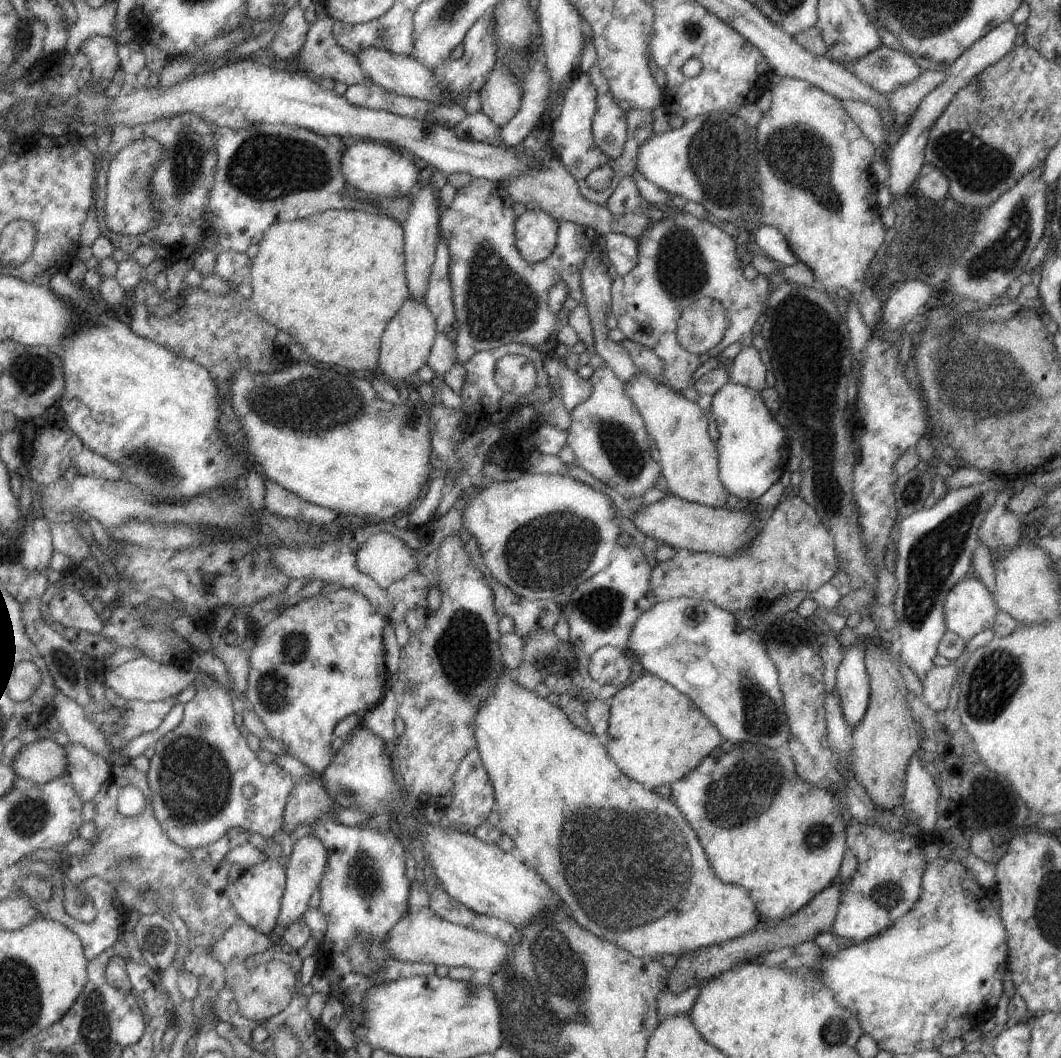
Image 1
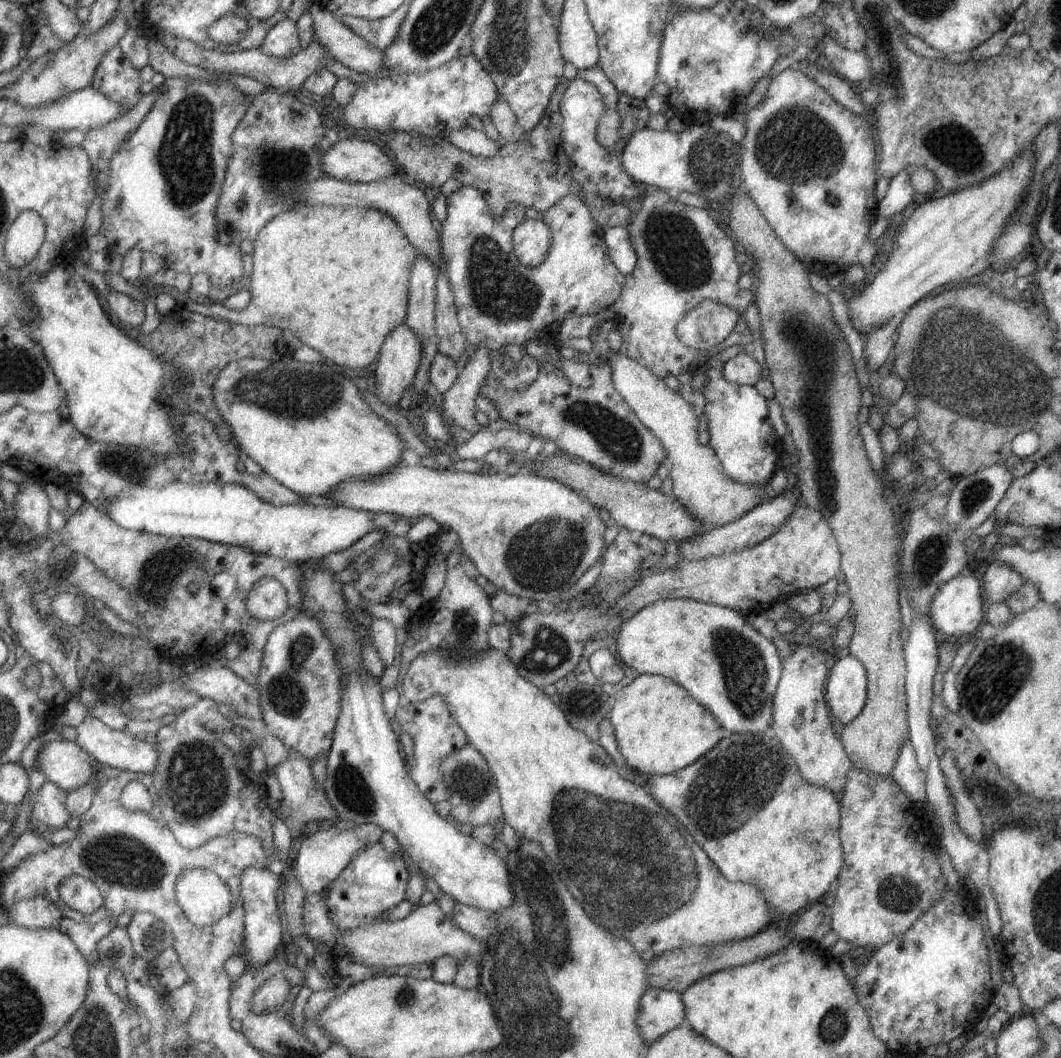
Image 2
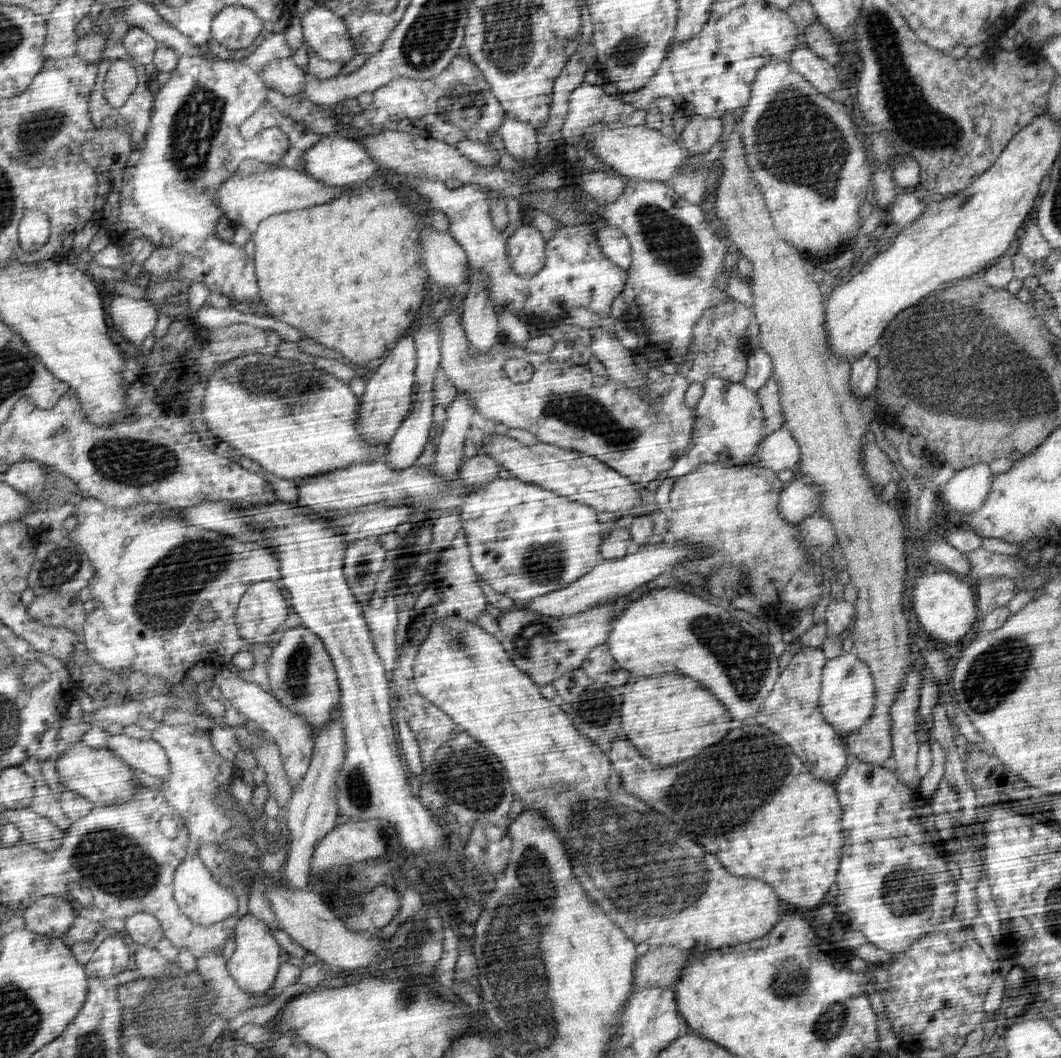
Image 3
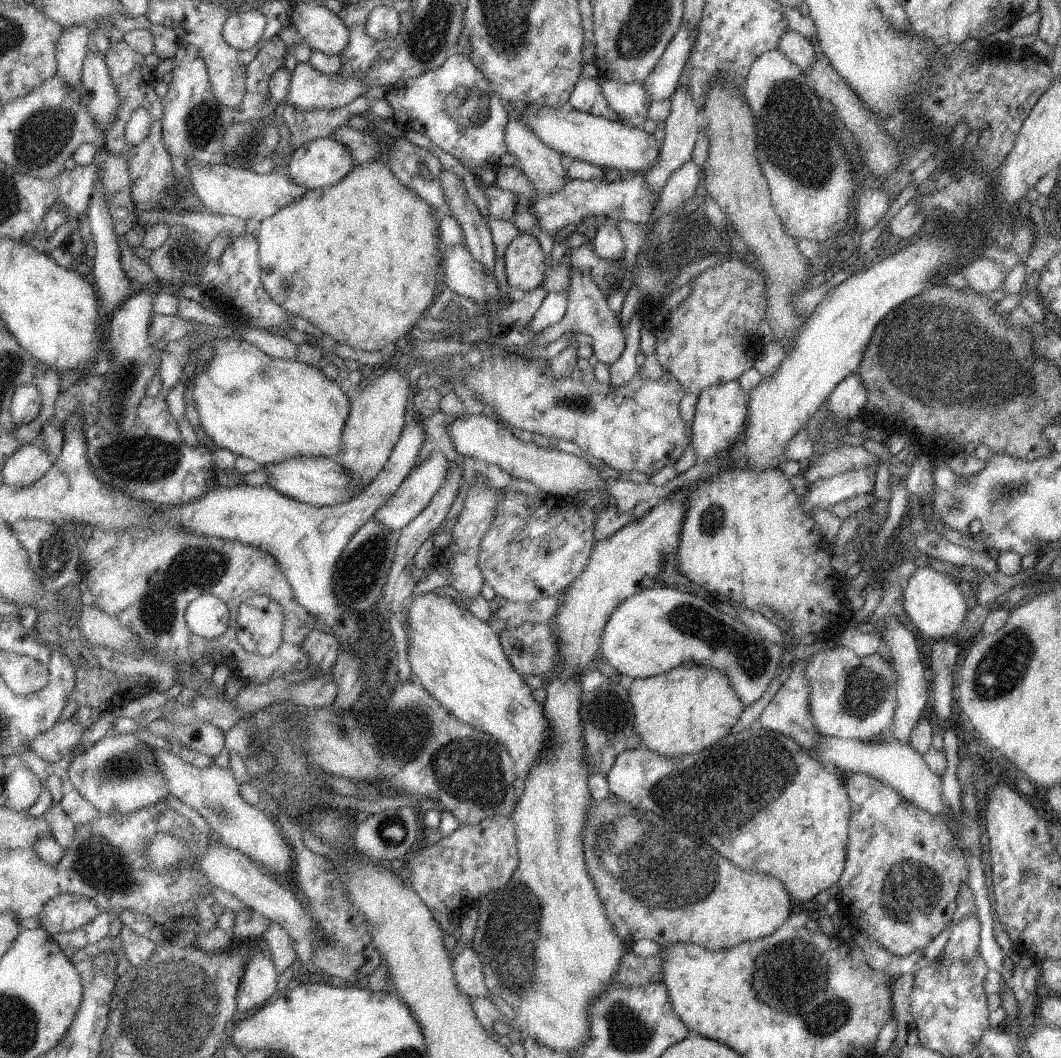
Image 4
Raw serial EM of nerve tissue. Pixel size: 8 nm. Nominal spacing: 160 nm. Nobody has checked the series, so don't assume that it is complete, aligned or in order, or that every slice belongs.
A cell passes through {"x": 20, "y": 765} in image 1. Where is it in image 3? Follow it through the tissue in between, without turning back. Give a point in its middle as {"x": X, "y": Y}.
{"x": 99, "y": 775}

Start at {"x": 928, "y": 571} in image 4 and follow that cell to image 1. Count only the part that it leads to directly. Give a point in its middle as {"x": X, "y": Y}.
{"x": 970, "y": 608}

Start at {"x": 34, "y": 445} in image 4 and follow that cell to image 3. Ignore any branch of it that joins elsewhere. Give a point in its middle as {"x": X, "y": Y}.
{"x": 28, "y": 477}

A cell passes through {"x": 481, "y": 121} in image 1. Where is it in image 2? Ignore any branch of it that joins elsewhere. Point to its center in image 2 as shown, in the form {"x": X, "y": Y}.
{"x": 476, "y": 143}

